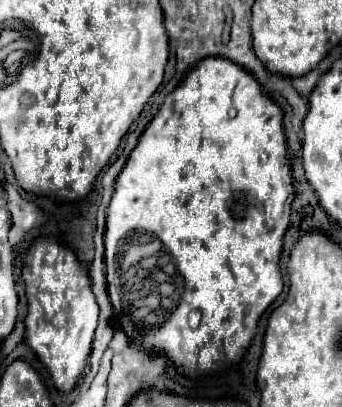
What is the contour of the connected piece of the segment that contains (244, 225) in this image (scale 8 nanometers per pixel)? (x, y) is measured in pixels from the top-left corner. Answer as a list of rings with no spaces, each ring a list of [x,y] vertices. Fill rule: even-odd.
[[[206,57],[202,59],[186,77],[184,81],[166,97],[166,101],[162,103],[158,115],[150,121],[150,125],[146,127],[146,131],[140,135],[138,145],[134,147],[134,151],[130,153],[124,169],[120,171],[120,175],[116,177],[116,189],[112,195],[112,201],[108,205],[106,211],[106,281],[108,281],[108,293],[110,299],[114,303],[114,311],[116,317],[138,317],[138,309],[142,309],[142,305],[146,305],[146,301],[150,301],[148,295],[140,295],[136,299],[136,289],[144,289],[146,281],[150,279],[150,283],[154,283],[152,279],[156,279],[158,283],[164,281],[176,281],[180,277],[180,297],[174,297],[174,309],[170,309],[170,317],[166,317],[166,321],[162,321],[162,325],[154,325],[154,329],[148,329],[146,333],[146,349],[150,349],[152,353],[164,353],[168,355],[174,365],[184,371],[186,375],[198,375],[204,373],[208,369],[214,369],[218,365],[228,365],[234,361],[240,361],[240,357],[244,355],[246,347],[246,335],[248,335],[248,345],[256,333],[256,325],[236,325],[236,309],[246,305],[244,301],[252,301],[252,321],[258,321],[260,315],[270,307],[270,303],[282,293],[282,275],[280,275],[280,253],[282,253],[282,237],[288,229],[288,219],[290,219],[290,203],[294,199],[294,185],[292,185],[292,175],[290,175],[290,159],[286,153],[286,135],[284,135],[284,109],[268,95],[264,95],[260,83],[240,65],[234,65],[232,61],[226,61],[222,57]],[[126,245],[138,249],[138,257],[132,257],[130,261],[136,259],[136,263],[132,267],[128,267],[128,263],[120,257],[120,249],[126,249]],[[192,311],[200,311],[202,319],[200,325],[196,329],[190,329],[188,325],[188,315]]]

